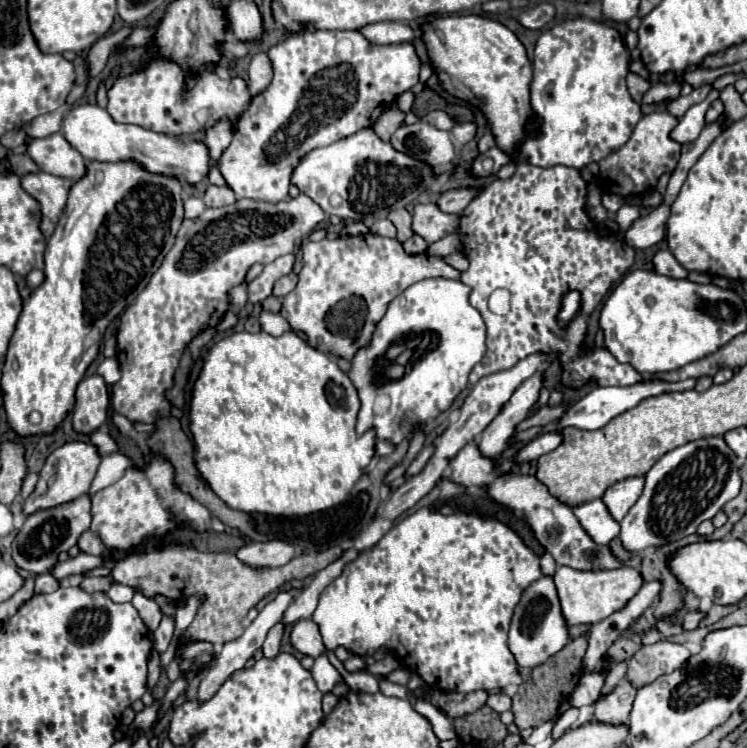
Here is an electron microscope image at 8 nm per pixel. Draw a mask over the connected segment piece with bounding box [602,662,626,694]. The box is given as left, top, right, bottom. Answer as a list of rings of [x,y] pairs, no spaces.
[[[622,662],[622,664],[616,664],[616,666],[608,672],[608,676],[606,676],[606,682],[604,682],[604,686],[602,686],[602,694],[610,692],[610,688],[614,688],[624,676],[626,676],[626,664],[624,664],[624,662]]]

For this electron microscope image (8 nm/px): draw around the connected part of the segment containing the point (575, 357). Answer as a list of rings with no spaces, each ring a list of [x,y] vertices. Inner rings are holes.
[[[518,164],[512,178],[508,180],[496,178],[460,214],[458,234],[462,242],[462,252],[470,262],[470,268],[462,272],[462,282],[472,288],[470,304],[482,314],[488,328],[486,340],[488,350],[470,374],[472,384],[476,384],[480,378],[492,372],[512,368],[518,360],[526,358],[532,352],[550,352],[550,350],[560,352],[560,360],[564,364],[564,384],[574,388],[582,386],[586,380],[592,378],[596,378],[600,386],[632,386],[642,380],[642,376],[630,364],[620,364],[606,348],[592,350],[586,356],[580,354],[588,314],[608,294],[614,280],[620,280],[632,266],[632,248],[624,242],[624,236],[622,234],[610,234],[604,238],[598,236],[594,232],[592,220],[584,212],[584,202],[586,202],[586,182],[582,180],[576,168],[566,166],[538,168],[530,164]],[[496,288],[506,288],[512,294],[512,310],[506,316],[496,316],[486,308],[486,300],[490,292]],[[570,288],[582,292],[582,316],[578,316],[578,320],[574,320],[574,324],[570,324],[570,328],[564,330],[558,328],[556,314],[560,308],[562,294],[568,292]]]

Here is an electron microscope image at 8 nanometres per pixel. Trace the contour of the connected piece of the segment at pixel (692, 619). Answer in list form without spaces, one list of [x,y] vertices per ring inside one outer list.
[[[688,612],[688,614],[682,616],[680,624],[682,624],[684,630],[694,630],[694,628],[698,628],[702,618],[704,618],[704,612]]]

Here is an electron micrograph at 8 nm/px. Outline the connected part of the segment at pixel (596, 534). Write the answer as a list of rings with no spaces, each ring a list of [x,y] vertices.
[[[602,500],[584,502],[576,506],[574,510],[576,510],[576,518],[580,520],[584,530],[594,538],[594,542],[608,544],[612,538],[620,534],[618,522],[614,522],[614,518],[608,514]]]

